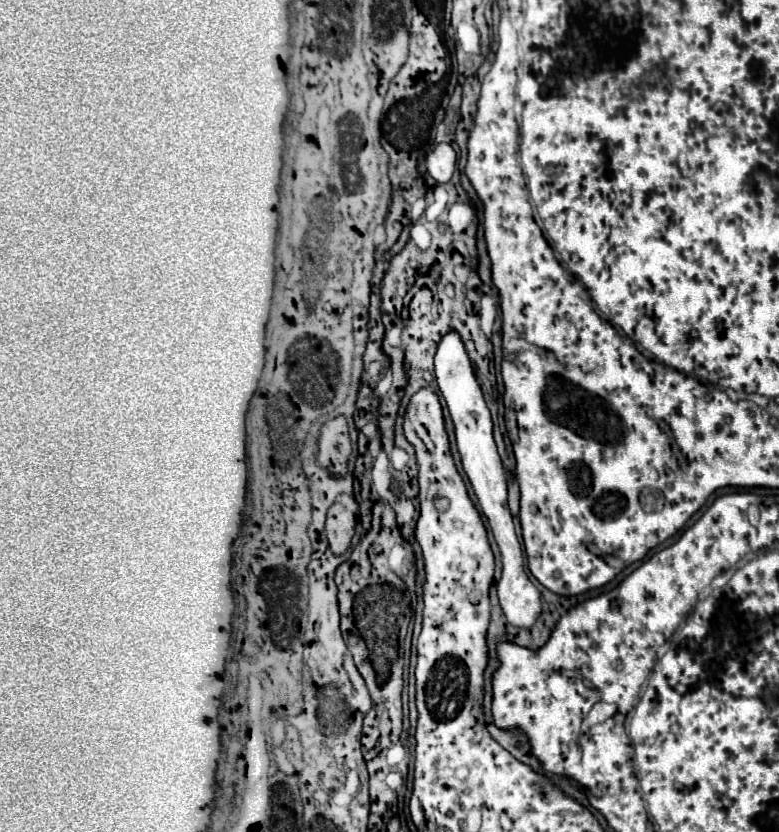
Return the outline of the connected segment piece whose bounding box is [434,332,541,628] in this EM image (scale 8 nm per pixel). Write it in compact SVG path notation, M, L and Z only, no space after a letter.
M449 332L441 342L434 356L434 376L439 384L439 390L447 402L449 414L455 424L455 438L457 448L461 454L463 468L469 476L469 482L477 494L477 500L481 504L483 514L489 520L489 526L493 530L495 542L501 550L501 562L503 562L503 574L497 584L497 596L501 610L509 624L519 628L531 628L541 614L541 598L535 584L527 578L523 568L523 552L521 544L515 536L513 520L507 508L507 484L505 484L505 470L501 464L501 458L497 454L497 446L493 440L493 422L491 412L483 400L481 386L473 374L467 350L463 342L459 340L457 332Z

